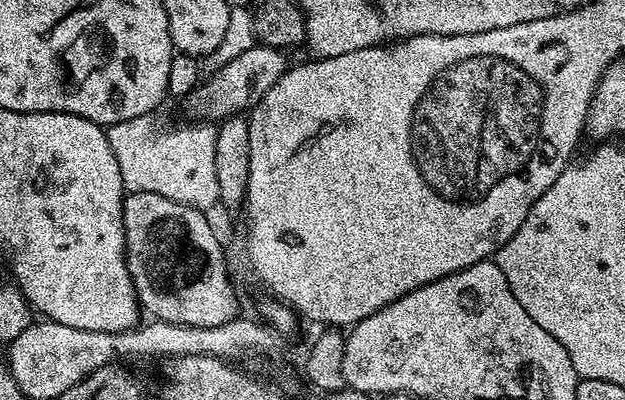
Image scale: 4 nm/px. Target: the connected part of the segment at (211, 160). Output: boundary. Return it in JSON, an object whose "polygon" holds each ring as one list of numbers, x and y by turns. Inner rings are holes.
{"polygon":[[145,114,105,127,116,164,120,164,123,187,130,192,156,192,160,196,168,196,168,200,210,212,220,202,220,184,216,180,216,128,210,124,196,124,200,126,158,130,154,120]]}

